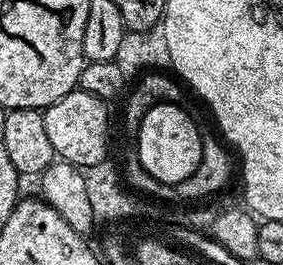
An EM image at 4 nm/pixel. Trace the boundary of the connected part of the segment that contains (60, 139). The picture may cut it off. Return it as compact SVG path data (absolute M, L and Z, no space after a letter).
M75 89L69 91L60 101L56 101L51 107L42 111L44 117L44 129L48 132L48 138L52 140L52 149L55 156L61 162L70 163L73 167L83 169L92 165L100 165L107 162L110 151L110 115L106 112L107 104L98 99L92 93Z

